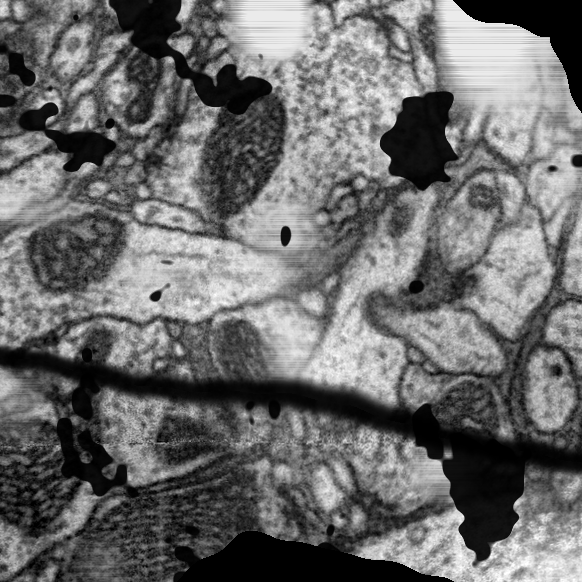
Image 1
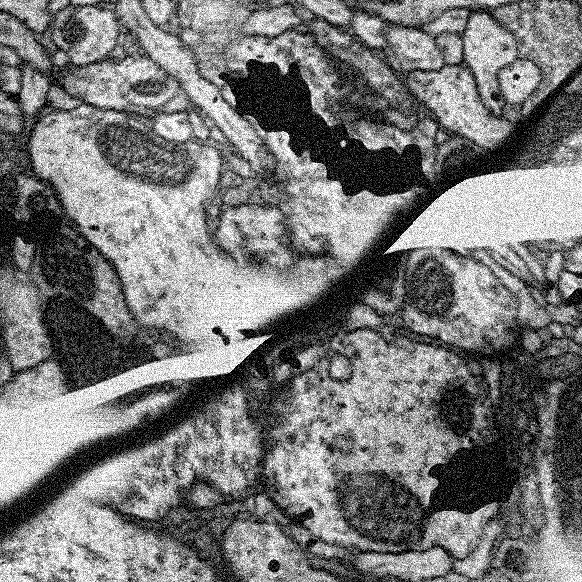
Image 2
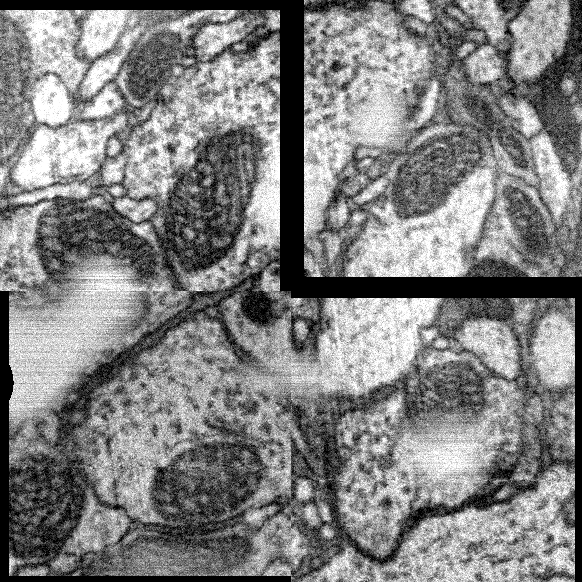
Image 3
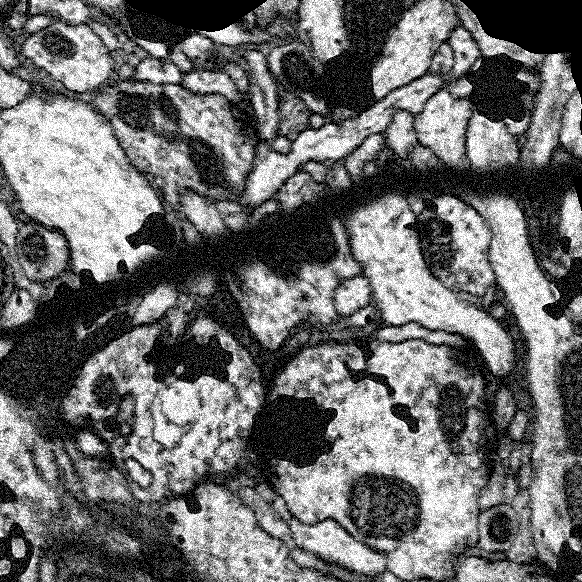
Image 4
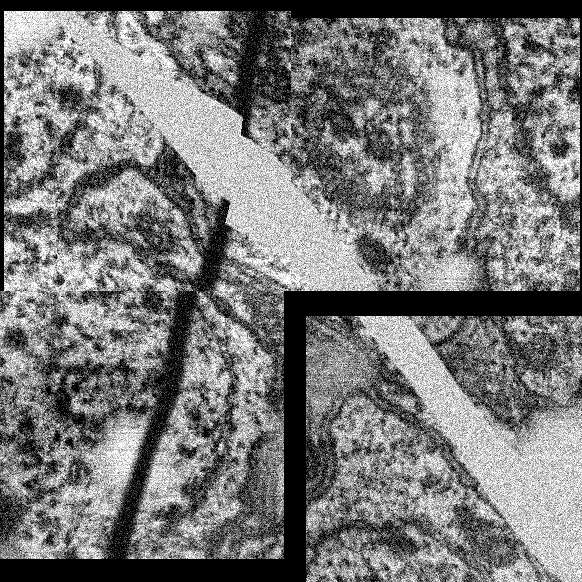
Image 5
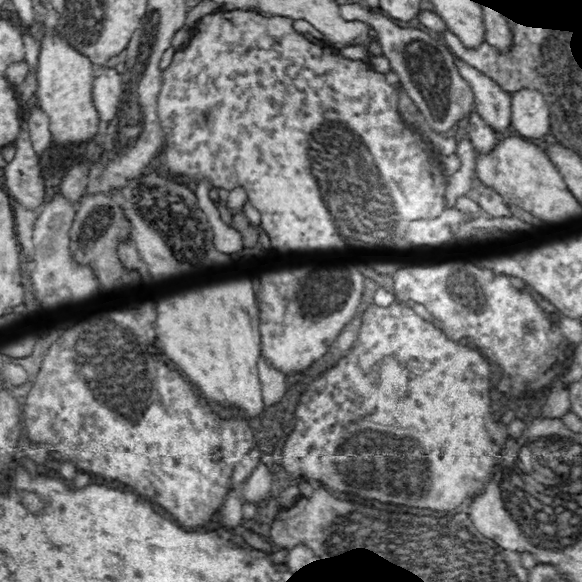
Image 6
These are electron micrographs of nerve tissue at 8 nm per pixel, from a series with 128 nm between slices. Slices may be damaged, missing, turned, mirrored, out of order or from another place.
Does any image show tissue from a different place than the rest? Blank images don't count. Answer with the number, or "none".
5

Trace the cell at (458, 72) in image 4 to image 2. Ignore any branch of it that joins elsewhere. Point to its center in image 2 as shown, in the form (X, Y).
(453, 20)

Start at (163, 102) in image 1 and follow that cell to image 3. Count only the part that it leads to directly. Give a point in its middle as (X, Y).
(151, 61)

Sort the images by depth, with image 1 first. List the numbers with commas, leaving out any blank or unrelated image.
1, 6, 3, 2, 4

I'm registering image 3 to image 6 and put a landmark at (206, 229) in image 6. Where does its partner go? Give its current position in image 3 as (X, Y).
(396, 183)

